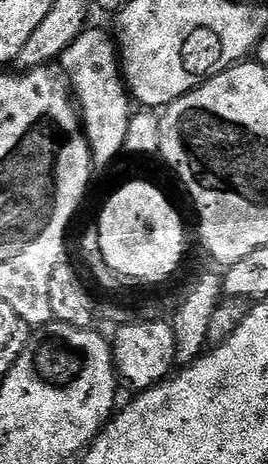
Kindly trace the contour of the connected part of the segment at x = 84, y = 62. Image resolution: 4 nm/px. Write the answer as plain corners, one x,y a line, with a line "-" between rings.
94,27
84,29
63,52
61,68
83,118
83,130
87,133
92,162
96,166
107,165
118,153
124,152
125,131
129,131
133,112
133,101
123,79
112,34

